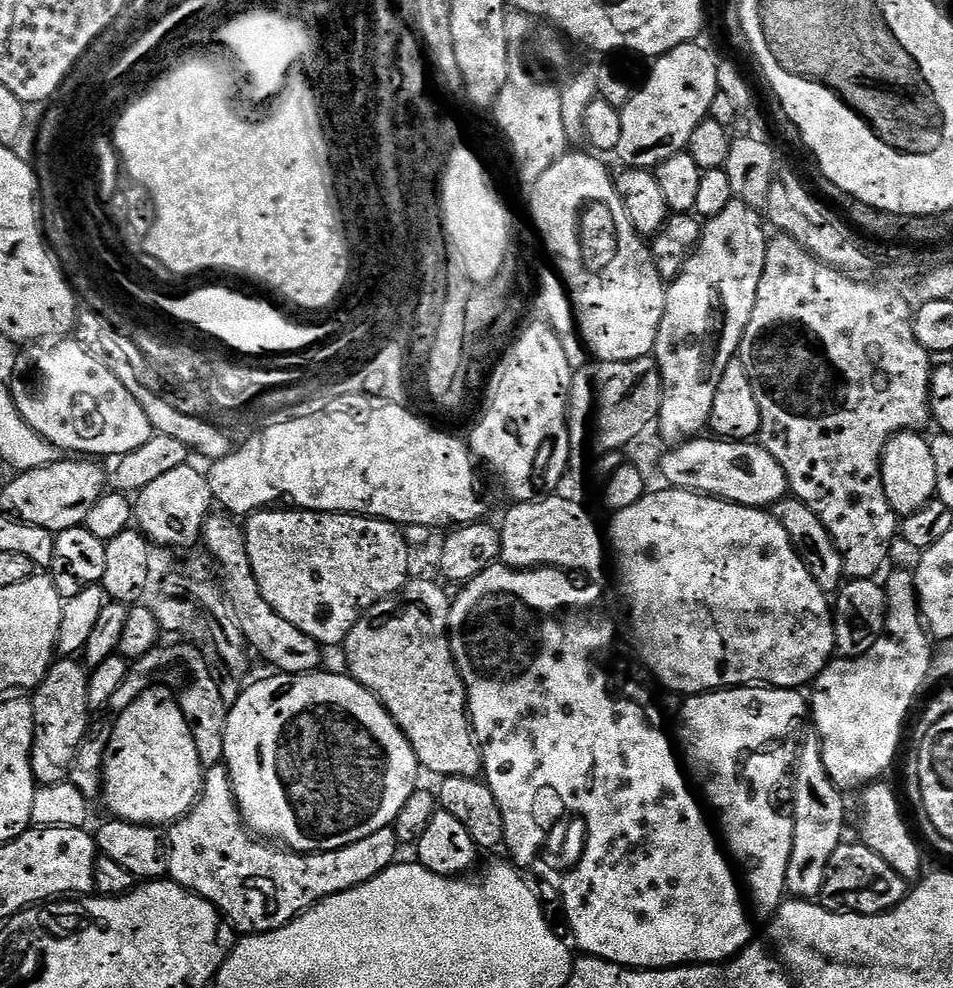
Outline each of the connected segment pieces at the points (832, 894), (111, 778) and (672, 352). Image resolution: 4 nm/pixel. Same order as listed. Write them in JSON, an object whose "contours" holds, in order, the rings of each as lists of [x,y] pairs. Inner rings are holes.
{"contours":[[[[845,842],[834,850],[834,858],[828,863],[828,877],[822,886],[818,903],[831,912],[877,916],[897,908],[910,891],[909,881],[902,878],[879,855],[874,854],[863,842]]],[[[156,686],[149,687],[148,691],[144,692],[143,694],[140,695],[140,697],[138,699],[136,699],[135,705],[133,707],[123,709],[123,711],[121,711],[119,713],[119,715],[117,715],[115,717],[114,721],[115,721],[115,724],[113,726],[112,743],[108,747],[107,757],[106,757],[107,763],[105,763],[103,766],[102,803],[104,802],[105,806],[108,807],[110,811],[112,811],[111,815],[113,817],[115,817],[115,819],[117,819],[117,820],[128,820],[132,824],[151,824],[153,826],[171,826],[171,825],[175,824],[176,821],[181,820],[181,818],[184,817],[193,808],[193,806],[196,804],[196,801],[200,799],[200,791],[204,788],[204,774],[206,771],[205,766],[202,763],[202,761],[200,761],[200,759],[196,758],[196,757],[198,757],[198,746],[194,742],[194,738],[192,737],[192,731],[190,730],[190,726],[188,725],[188,723],[186,722],[186,718],[182,714],[182,710],[180,709],[179,699],[177,699],[177,697],[174,695],[174,692],[173,692],[173,696],[172,696],[172,692],[168,688],[156,688]],[[171,756],[190,756],[190,758],[196,758],[196,759],[193,759],[193,764],[160,764],[163,762],[163,760],[170,759]]],[[[734,198],[716,216],[707,217],[695,250],[688,255],[688,261],[684,263],[680,273],[667,285],[666,306],[662,322],[658,326],[654,359],[660,367],[664,387],[658,429],[660,428],[661,438],[669,440],[669,445],[683,444],[708,428],[718,382],[722,382],[722,373],[726,371],[726,366],[730,366],[730,362],[737,359],[744,331],[758,298],[758,282],[766,266],[769,241],[769,237],[764,236],[764,228],[766,229],[766,224],[761,213],[743,200]]]]}

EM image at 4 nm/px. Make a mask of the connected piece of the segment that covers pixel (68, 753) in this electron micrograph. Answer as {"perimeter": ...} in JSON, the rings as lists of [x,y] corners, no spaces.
{"perimeter":[[[60,658],[48,670],[48,675],[31,693],[34,710],[34,742],[32,743],[32,773],[37,785],[63,784],[76,766],[76,755],[90,727],[90,672],[79,659]]]}

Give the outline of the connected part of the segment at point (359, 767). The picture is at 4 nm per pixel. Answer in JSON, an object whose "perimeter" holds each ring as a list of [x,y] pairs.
{"perimeter":[[[317,670],[314,672],[307,672],[301,676],[290,676],[287,674],[271,674],[265,680],[260,680],[257,684],[252,684],[243,689],[238,698],[236,705],[229,707],[228,721],[226,722],[226,734],[224,735],[224,763],[228,765],[228,773],[232,779],[232,789],[236,795],[236,804],[240,807],[240,816],[244,819],[244,823],[248,825],[249,829],[257,837],[263,838],[268,842],[279,842],[285,849],[294,852],[333,852],[339,848],[345,848],[350,846],[354,842],[358,842],[362,838],[370,838],[370,834],[374,834],[378,830],[383,828],[393,827],[398,818],[398,814],[402,810],[402,806],[406,806],[406,798],[410,798],[410,794],[414,794],[418,791],[418,784],[416,784],[416,775],[421,775],[422,769],[420,763],[416,761],[416,755],[414,750],[410,746],[410,742],[400,733],[400,727],[394,722],[394,718],[390,718],[390,714],[384,707],[381,706],[380,700],[370,690],[366,690],[356,680],[352,679],[347,674],[341,674],[339,676],[336,672],[324,672],[325,670]]]}

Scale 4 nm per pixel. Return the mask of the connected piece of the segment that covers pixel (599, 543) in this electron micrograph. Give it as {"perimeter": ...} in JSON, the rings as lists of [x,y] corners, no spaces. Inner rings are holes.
{"perimeter":[[[553,494],[548,496],[545,500],[535,500],[529,504],[513,503],[512,509],[504,516],[504,521],[499,521],[498,527],[500,529],[500,560],[506,568],[519,568],[521,570],[535,570],[537,568],[562,568],[569,574],[580,574],[576,572],[596,572],[600,567],[605,567],[606,564],[606,540],[602,535],[602,528],[592,521],[592,516],[580,504],[575,504],[572,500],[567,500],[561,494]]]}

